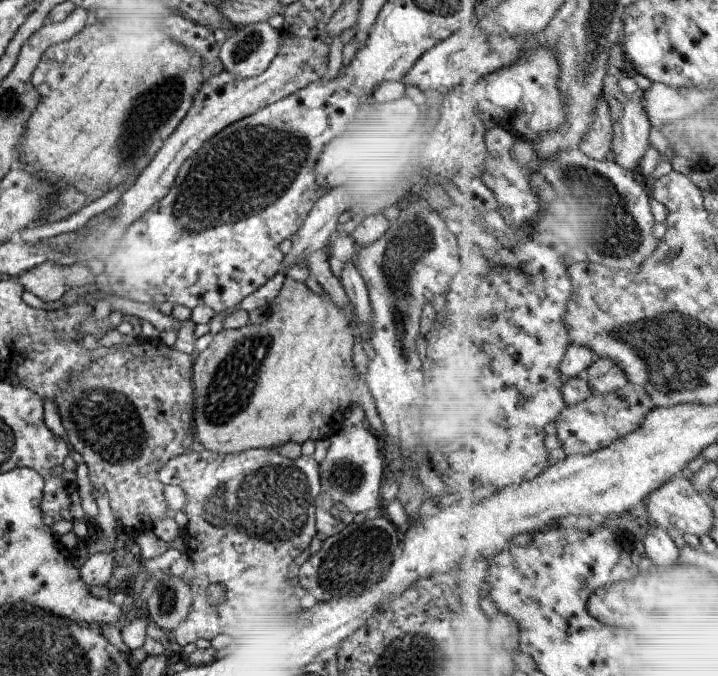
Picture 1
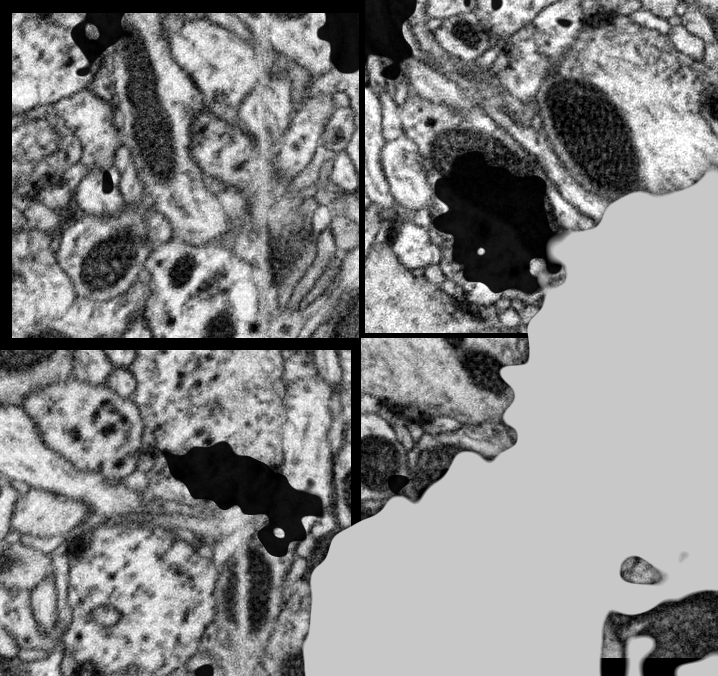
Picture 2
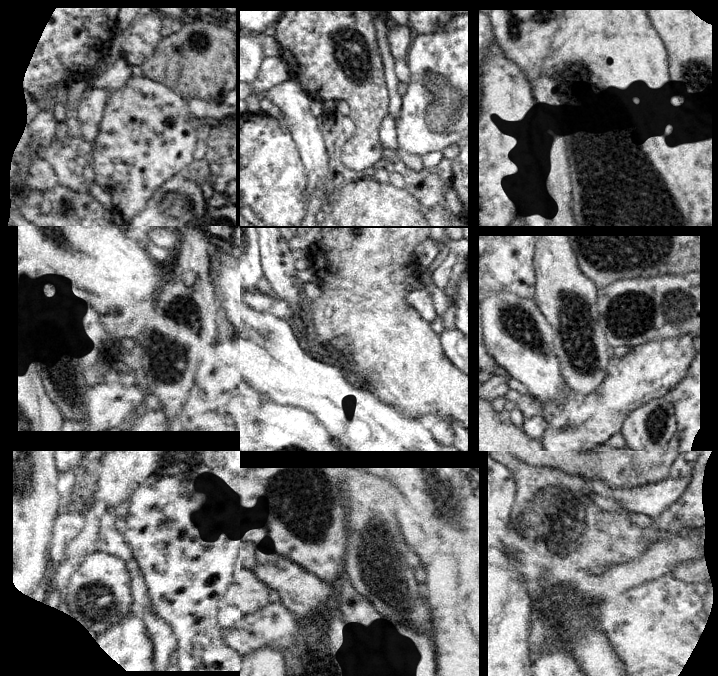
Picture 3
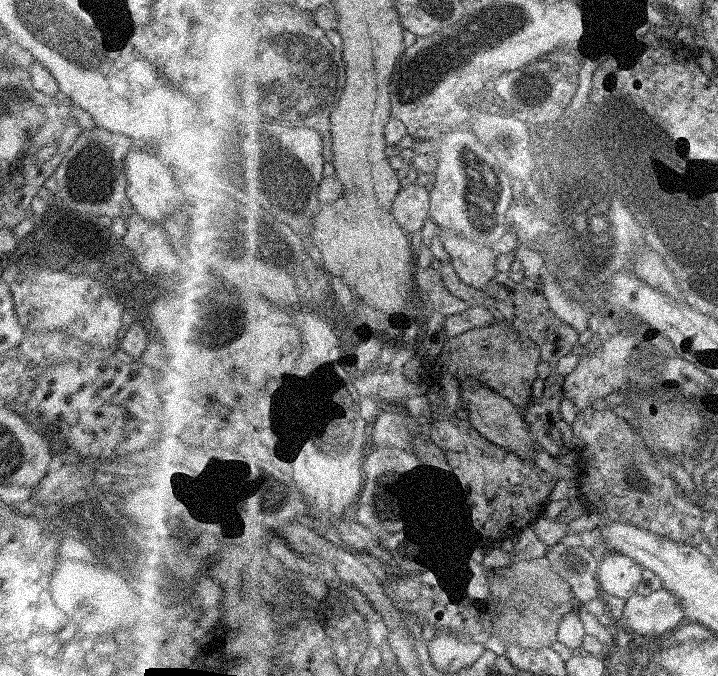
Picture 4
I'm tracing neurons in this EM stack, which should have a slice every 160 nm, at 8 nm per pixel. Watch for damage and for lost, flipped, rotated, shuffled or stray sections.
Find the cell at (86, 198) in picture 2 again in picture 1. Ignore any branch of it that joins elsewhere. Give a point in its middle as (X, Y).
(631, 128)

